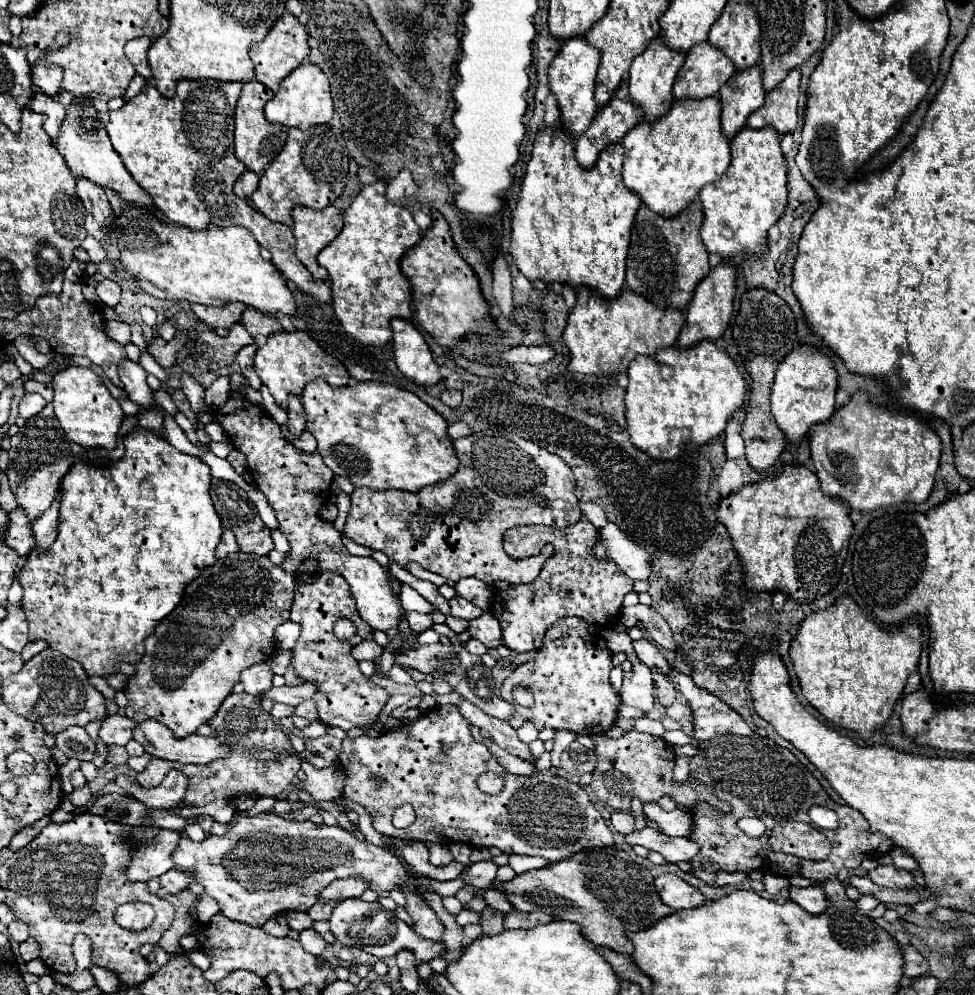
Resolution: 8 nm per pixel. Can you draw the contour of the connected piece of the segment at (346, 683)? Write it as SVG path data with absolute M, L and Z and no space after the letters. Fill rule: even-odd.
M323 572L311 584L297 584L289 620L301 624L301 636L293 648L291 664L303 682L313 682L317 686L313 702L317 704L319 722L325 726L339 726L343 730L373 724L389 700L389 694L359 670L359 662L351 654L353 646L363 642L371 630L367 622L357 614L345 578L335 572ZM339 618L349 618L357 624L357 636L353 636L353 640L341 642L333 636L333 624Z

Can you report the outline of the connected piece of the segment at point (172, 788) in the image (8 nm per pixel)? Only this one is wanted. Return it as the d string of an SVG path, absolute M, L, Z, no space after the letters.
M171 770L167 774L167 778L161 782L161 786L157 788L143 788L137 780L119 774L113 780L117 786L121 786L127 794L131 794L135 800L143 802L147 808L157 808L157 810L171 810L175 806L181 806L185 790L187 790L187 778L181 770Z

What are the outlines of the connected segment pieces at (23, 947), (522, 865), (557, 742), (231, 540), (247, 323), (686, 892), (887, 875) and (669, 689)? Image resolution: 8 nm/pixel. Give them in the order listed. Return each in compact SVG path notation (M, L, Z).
M27 938L25 942L21 942L21 944L19 944L19 952L21 952L21 958L23 958L25 962L29 962L29 960L35 960L35 958L39 958L39 954L41 954L41 948L37 946L35 938Z
M517 854L509 856L509 866L511 866L517 874L527 872L527 870L533 870L533 868L545 868L545 866L549 866L549 864L551 864L551 862L545 860L545 858L529 858L529 856L517 856Z
M555 730L554 745L551 750L552 766L560 766L560 757L564 749L575 740L576 734L568 730Z
M225 530L223 536L221 536L221 542L217 546L217 558L225 558L227 554L233 554L237 552L237 542L235 542L235 536L231 530Z
M245 308L245 312L241 314L241 324L247 328L247 332L253 338L267 338L269 334L275 334L281 330L281 324L277 322L275 316L261 314L259 310L253 310L253 308Z
M663 874L655 878L655 890L667 906L673 906L673 910L695 908L707 902L697 888L689 886L685 880L681 880L675 874Z
M877 866L875 870L867 872L867 876L869 876L875 884L887 886L887 888L901 888L901 890L921 888L911 872L899 870L899 868L895 868L895 866Z
M653 670L653 680L657 684L657 698L659 698L659 702L663 706L673 704L673 700L675 700L675 688L673 688L673 684L669 684L665 680L665 676L661 672L657 672L657 670Z

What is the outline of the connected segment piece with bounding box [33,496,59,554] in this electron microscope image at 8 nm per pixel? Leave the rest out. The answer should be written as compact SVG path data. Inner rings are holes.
M59 496L55 498L55 502L51 504L51 508L33 522L33 538L35 538L35 552L43 554L43 550L47 550L55 538L57 538L57 518L59 518Z

